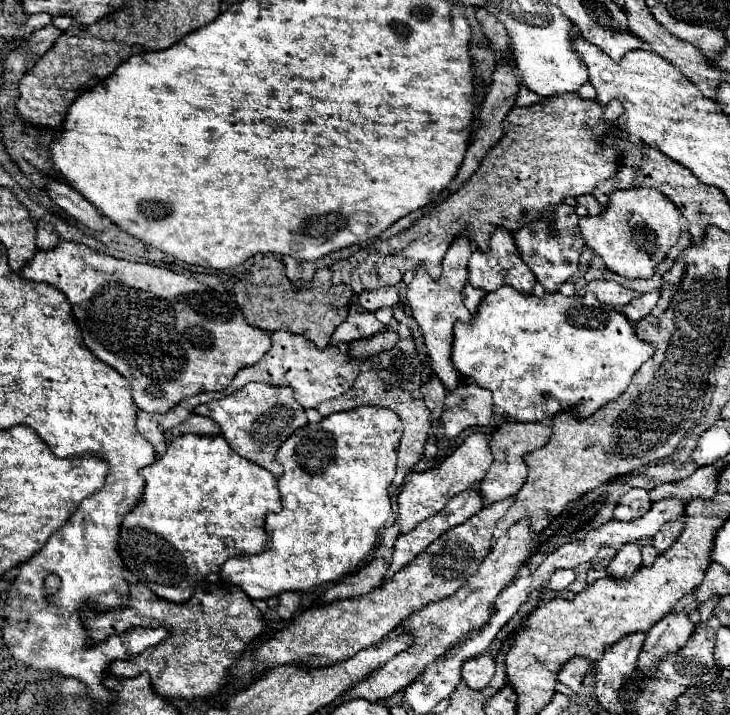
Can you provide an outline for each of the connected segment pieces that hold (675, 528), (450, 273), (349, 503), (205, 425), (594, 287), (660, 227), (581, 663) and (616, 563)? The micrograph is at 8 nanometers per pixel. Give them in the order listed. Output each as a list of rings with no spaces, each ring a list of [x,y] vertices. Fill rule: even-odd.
[[[682,515],[680,519],[676,519],[676,521],[666,521],[666,523],[660,527],[660,531],[658,531],[656,537],[654,537],[654,547],[658,549],[658,553],[664,553],[664,551],[670,548],[678,539],[678,535],[680,535],[684,529],[684,521],[686,521],[686,519],[684,519],[684,515]]]
[[[460,235],[452,243],[452,247],[448,249],[448,253],[444,257],[444,271],[442,271],[442,277],[438,281],[430,279],[426,275],[426,269],[418,267],[412,283],[408,285],[408,305],[412,309],[412,317],[416,319],[416,323],[422,329],[424,343],[426,343],[428,353],[430,353],[432,369],[448,391],[454,391],[464,381],[462,375],[452,365],[452,355],[450,353],[452,353],[452,341],[454,341],[454,331],[452,331],[454,325],[458,321],[460,323],[470,323],[472,321],[472,313],[462,303],[462,289],[464,289],[466,279],[468,279],[468,259],[470,259],[470,255],[472,255],[472,243],[466,239],[466,235]]]
[[[364,405],[358,409],[350,409],[350,411],[342,411],[342,413],[334,413],[318,423],[308,423],[306,427],[294,431],[280,447],[276,459],[284,465],[284,475],[278,479],[278,491],[280,491],[280,499],[282,499],[282,511],[280,513],[268,513],[266,515],[266,533],[268,533],[268,547],[258,553],[258,555],[244,555],[244,557],[232,557],[224,563],[220,575],[222,581],[228,585],[234,585],[238,589],[242,589],[250,599],[268,599],[268,597],[278,597],[284,591],[308,591],[312,587],[324,585],[324,583],[336,583],[342,577],[350,575],[366,557],[368,553],[376,547],[378,541],[378,533],[380,529],[386,525],[386,521],[392,517],[392,507],[390,507],[390,497],[388,497],[388,485],[392,483],[394,475],[396,475],[396,453],[398,453],[398,443],[400,443],[400,435],[402,435],[404,427],[400,417],[390,411],[390,409],[382,409],[382,407],[372,407],[372,405]]]
[[[190,415],[190,419],[186,419],[186,423],[170,429],[166,433],[166,441],[172,441],[180,435],[218,435],[220,433],[220,425],[216,421],[212,421],[210,417],[202,417],[202,415]]]
[[[592,281],[592,283],[588,283],[588,287],[584,287],[578,293],[588,293],[588,291],[592,291],[598,299],[602,299],[602,303],[610,303],[614,307],[618,307],[618,305],[624,307],[630,301],[634,301],[636,297],[642,297],[642,293],[624,289],[614,281]]]
[[[628,189],[616,191],[610,197],[608,209],[598,216],[587,215],[579,219],[580,231],[586,245],[602,257],[612,273],[626,279],[650,279],[676,245],[682,235],[680,211],[676,205],[658,189]]]
[[[586,657],[568,659],[568,661],[560,667],[560,671],[558,671],[558,681],[564,683],[564,685],[568,685],[574,693],[578,693],[580,687],[582,687],[582,679],[584,679],[584,675],[586,675],[588,669],[592,669],[592,665],[588,663]]]
[[[632,541],[632,543],[624,543],[622,545],[622,549],[616,553],[614,561],[606,569],[610,571],[610,577],[628,579],[640,565],[642,565],[640,543],[638,541]]]

